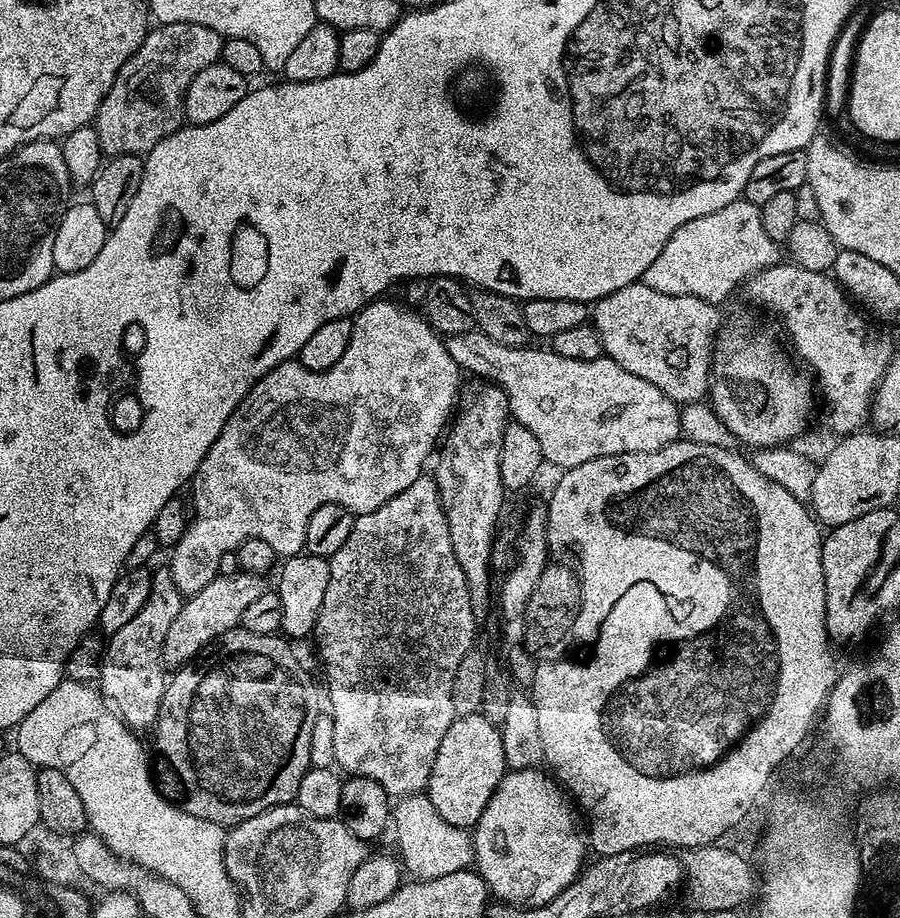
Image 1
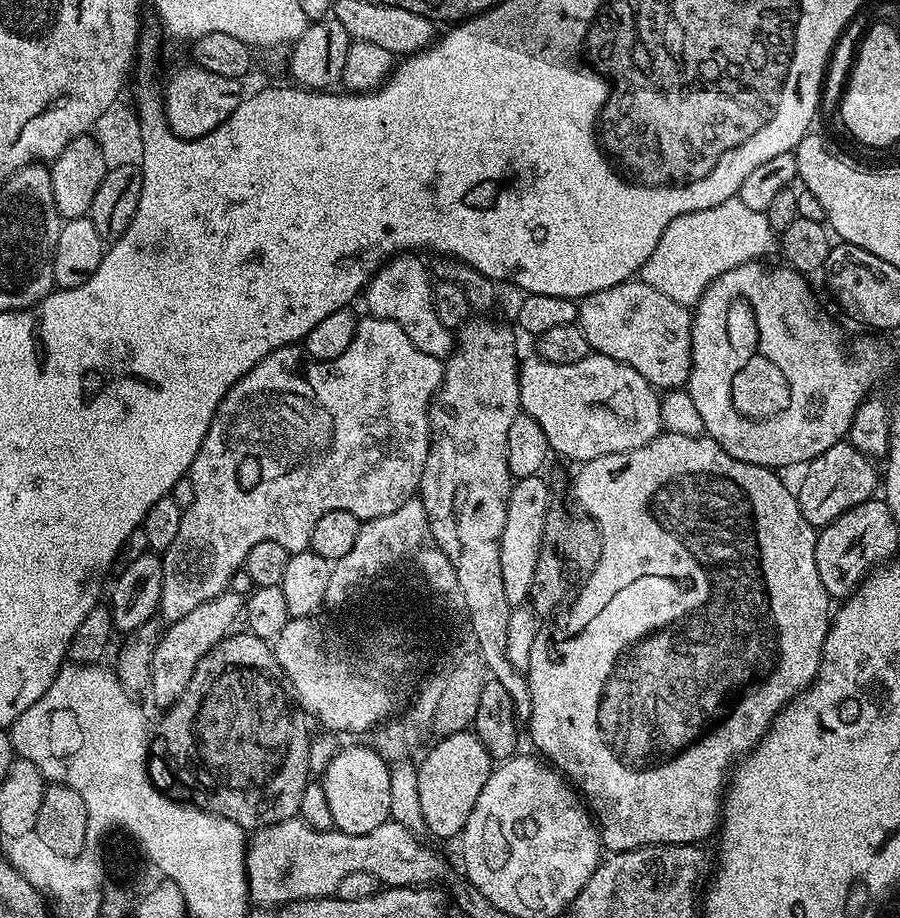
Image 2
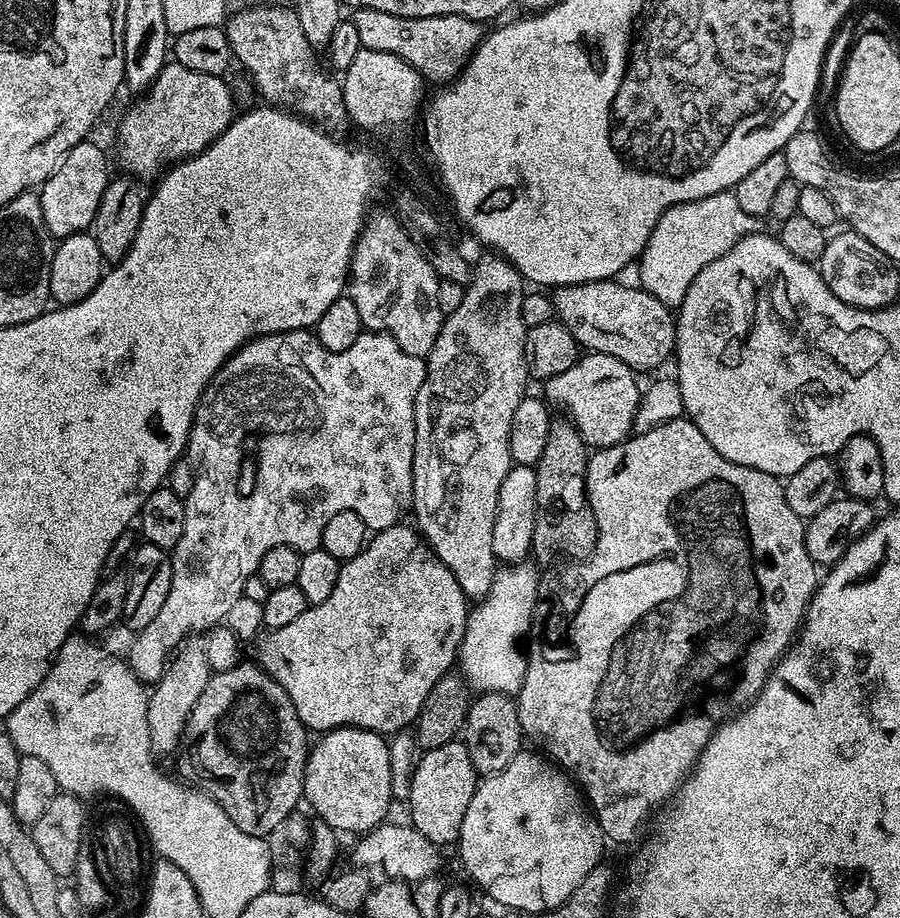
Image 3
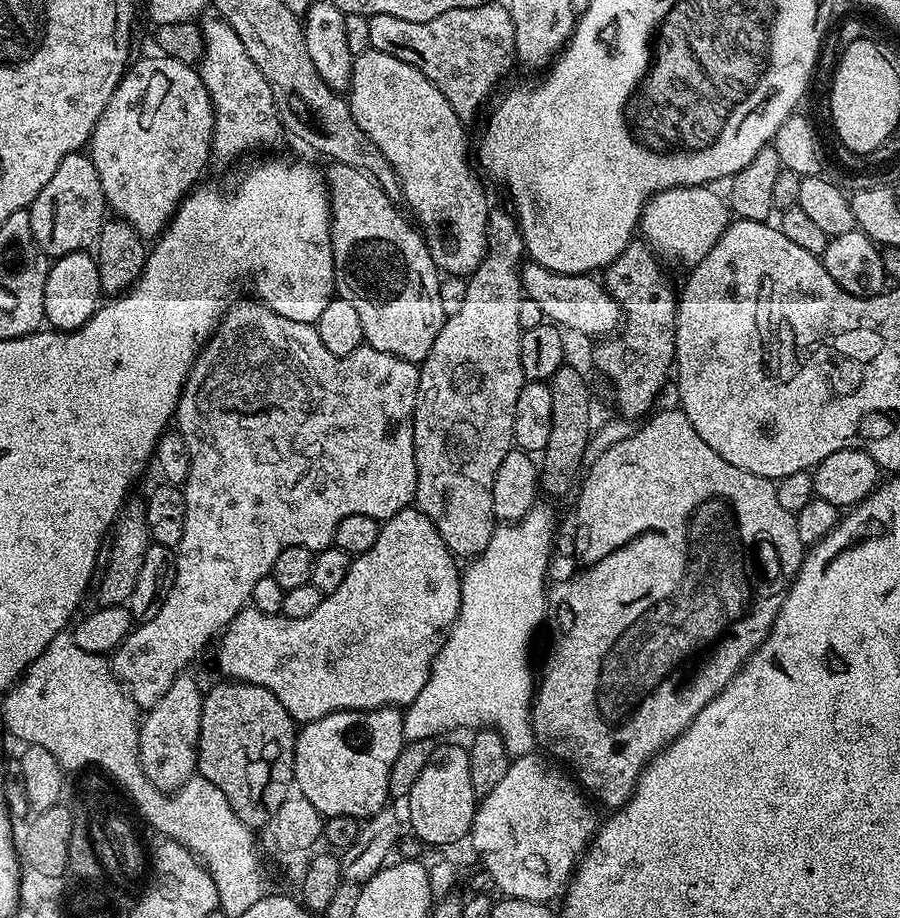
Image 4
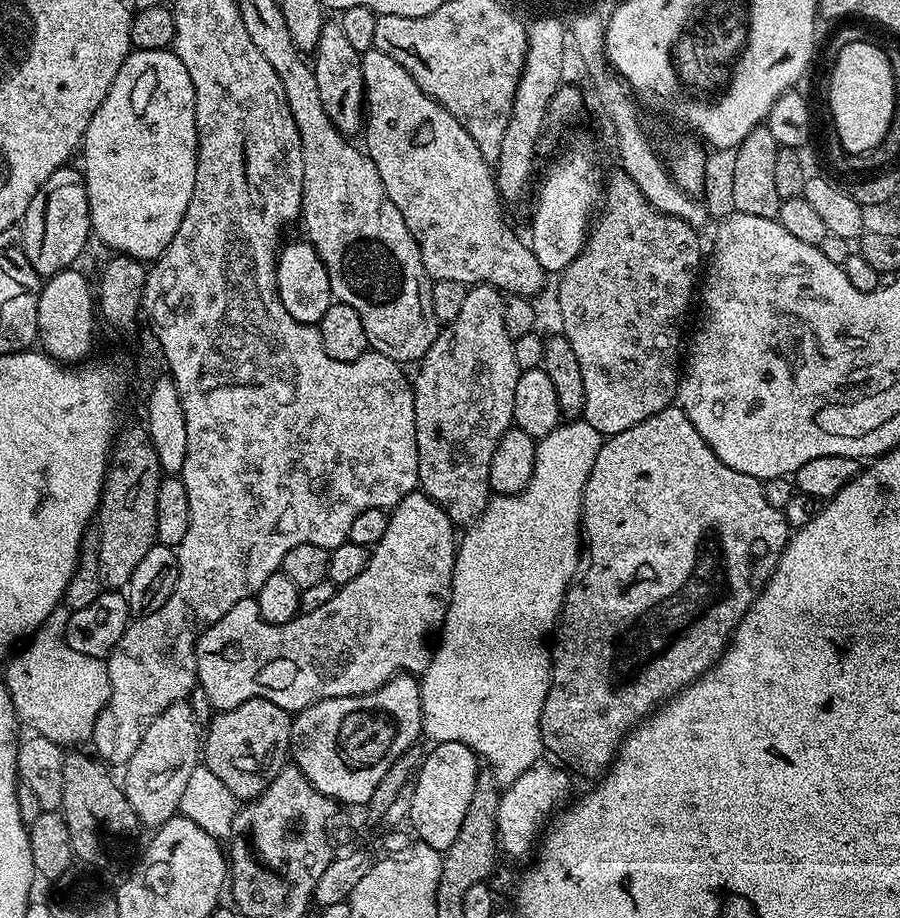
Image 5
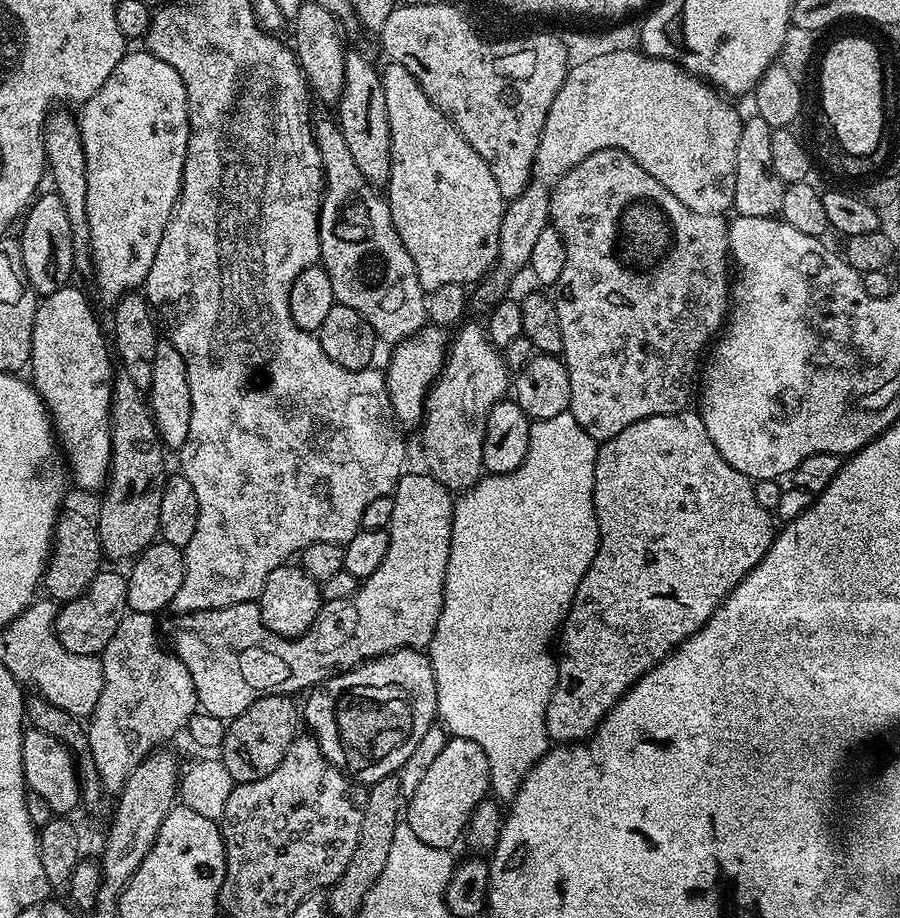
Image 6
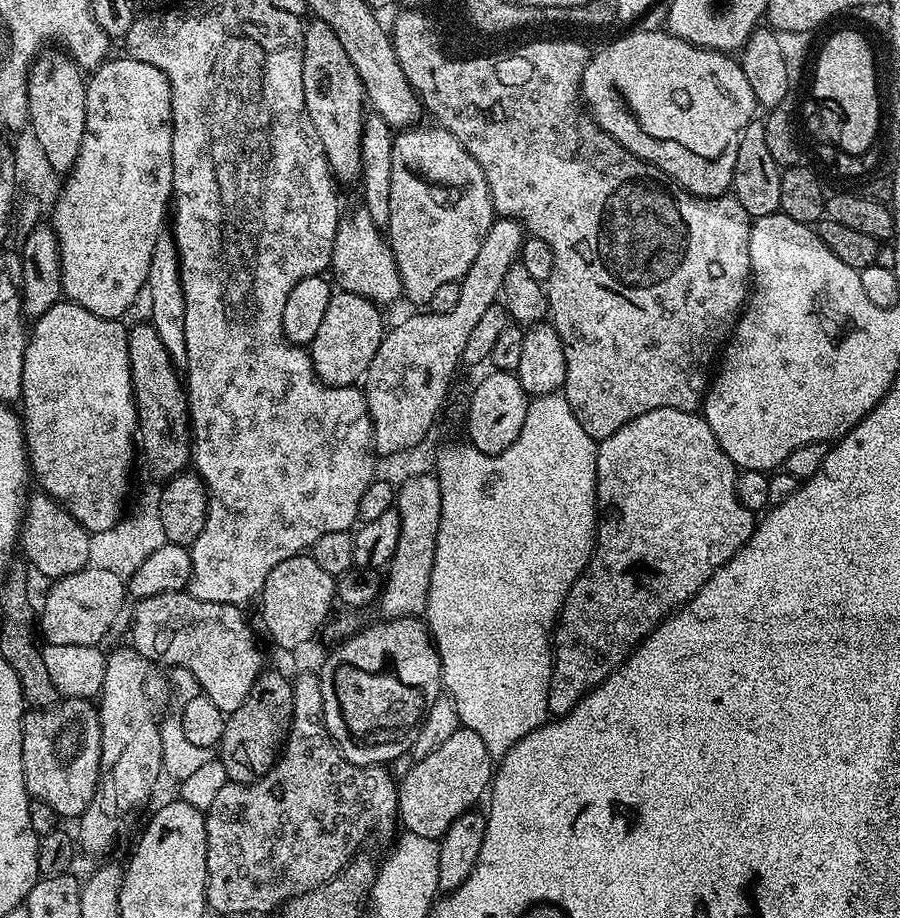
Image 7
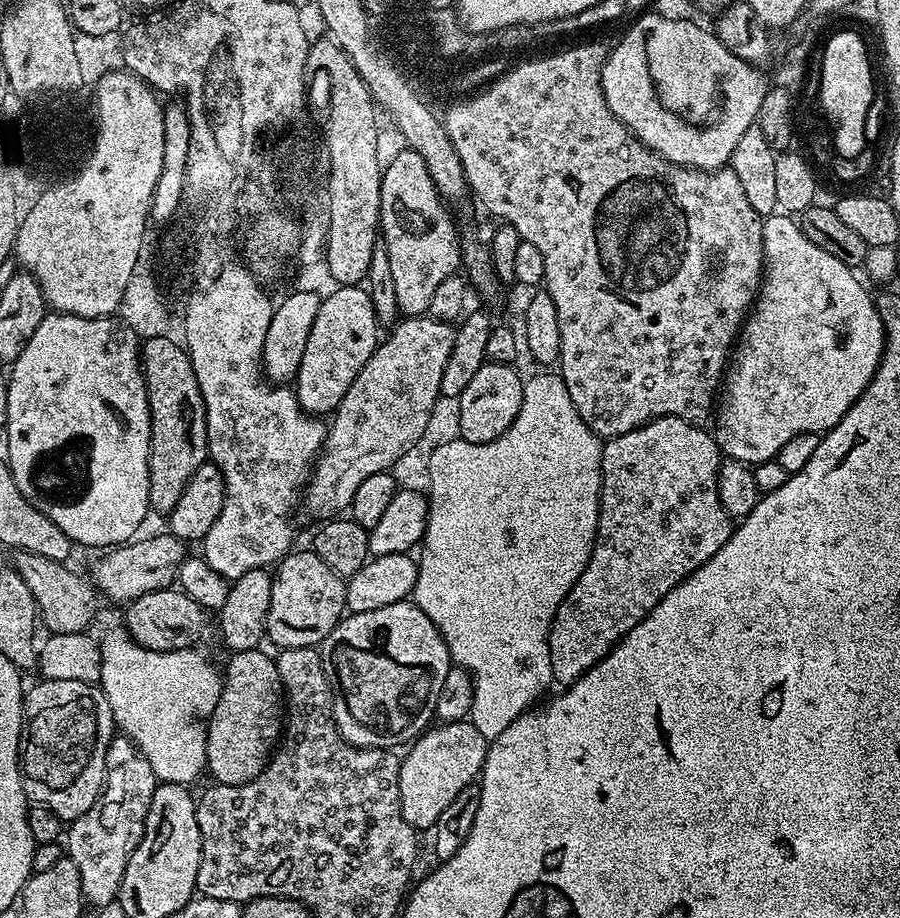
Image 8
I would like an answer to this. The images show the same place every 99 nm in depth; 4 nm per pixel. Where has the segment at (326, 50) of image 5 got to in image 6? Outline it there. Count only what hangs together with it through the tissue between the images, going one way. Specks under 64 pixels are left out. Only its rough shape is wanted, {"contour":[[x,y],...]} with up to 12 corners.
{"contour":[[344,56],[336,121],[372,185],[390,172],[390,128],[379,69]]}

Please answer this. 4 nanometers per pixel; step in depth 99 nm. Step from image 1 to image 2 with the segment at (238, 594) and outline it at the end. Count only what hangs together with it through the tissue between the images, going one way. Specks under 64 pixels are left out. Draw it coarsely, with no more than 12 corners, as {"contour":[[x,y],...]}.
{"contour":[[229,590],[171,621],[154,650],[152,700],[166,710],[198,662],[237,627]]}

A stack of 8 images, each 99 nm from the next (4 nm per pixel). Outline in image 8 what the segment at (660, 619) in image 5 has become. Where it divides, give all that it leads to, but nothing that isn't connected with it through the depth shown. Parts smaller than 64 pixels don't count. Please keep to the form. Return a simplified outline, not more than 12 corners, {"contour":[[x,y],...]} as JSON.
{"contour":[[663,416],[601,447],[590,562],[548,632],[573,684],[732,537],[722,453]]}

